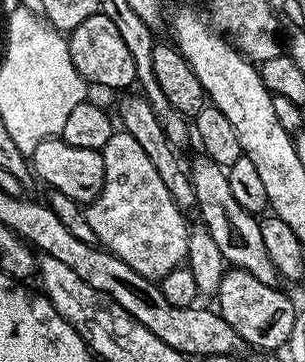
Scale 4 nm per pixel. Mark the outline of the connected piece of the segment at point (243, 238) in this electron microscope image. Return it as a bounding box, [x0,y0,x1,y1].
[189,158,280,287]

